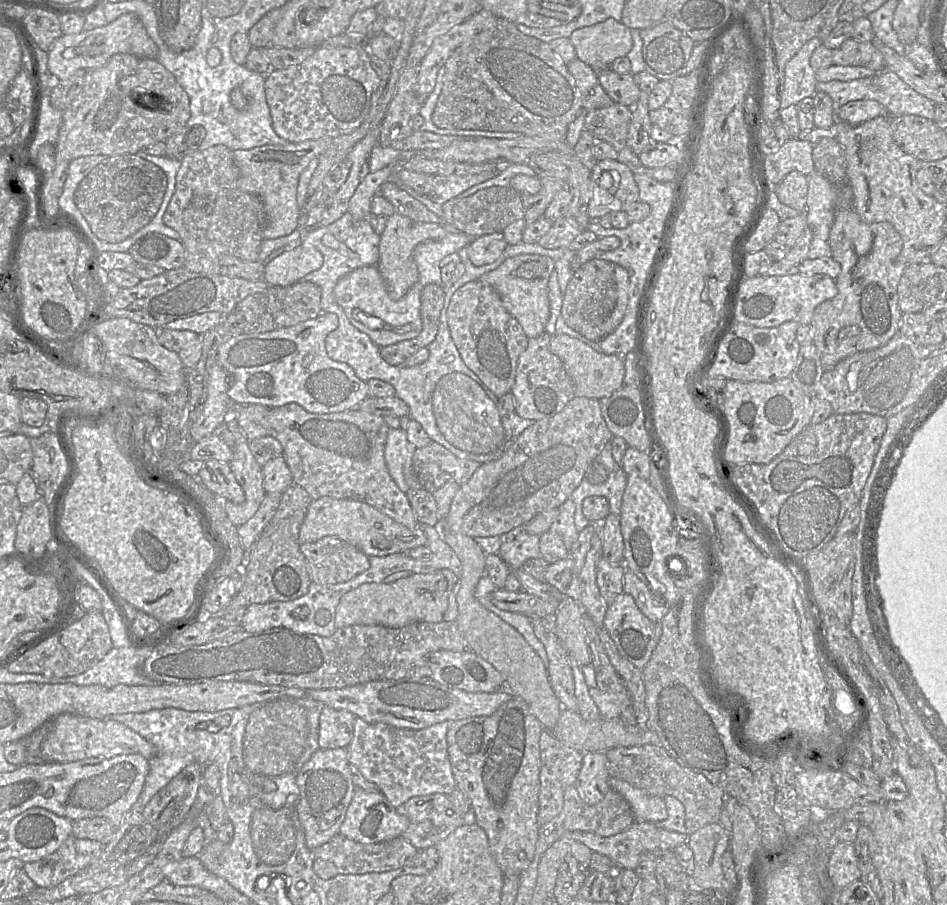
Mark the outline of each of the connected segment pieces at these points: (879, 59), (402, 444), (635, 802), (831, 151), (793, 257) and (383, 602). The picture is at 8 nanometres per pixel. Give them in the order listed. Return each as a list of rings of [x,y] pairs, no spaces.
[[[853,38],[833,50],[833,65],[867,67],[876,73],[888,70],[881,52],[873,42],[858,42]]]
[[[389,427],[384,452],[385,463],[392,479],[404,493],[410,489],[405,481],[404,469],[412,469],[416,449],[417,447],[408,441],[405,430]]]
[[[610,777],[609,784],[612,789],[621,794],[629,803],[635,817],[635,822],[651,822],[656,824],[667,818],[668,813],[664,798],[651,796],[645,791],[618,778]]]
[[[822,138],[813,144],[814,169],[839,189],[839,204],[829,233],[831,257],[841,265],[837,277],[837,295],[816,307],[810,327],[813,343],[817,347],[824,369],[832,369],[844,358],[860,351],[878,348],[886,344],[899,330],[901,310],[897,303],[897,286],[907,267],[902,255],[903,241],[889,222],[867,223],[861,219],[852,205],[849,188],[846,185],[846,156],[835,138]]]
[[[807,226],[786,257],[779,262],[773,262],[769,268],[761,271],[759,276],[770,277],[798,274],[799,266],[808,259],[812,238],[812,229]]]
[[[442,569],[430,574],[412,574],[394,583],[366,583],[344,594],[336,609],[335,627],[352,625],[382,625],[401,628],[417,622],[438,623],[448,608],[448,598],[459,583],[451,570]]]

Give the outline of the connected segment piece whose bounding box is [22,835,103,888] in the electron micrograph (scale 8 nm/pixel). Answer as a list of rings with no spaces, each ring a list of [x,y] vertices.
[[[70,835],[54,853],[39,861],[25,863],[22,869],[36,886],[50,888],[88,867],[98,857],[102,849],[103,845],[97,841],[78,839]]]

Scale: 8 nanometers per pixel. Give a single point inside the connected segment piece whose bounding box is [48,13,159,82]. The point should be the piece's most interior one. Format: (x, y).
(91, 49)

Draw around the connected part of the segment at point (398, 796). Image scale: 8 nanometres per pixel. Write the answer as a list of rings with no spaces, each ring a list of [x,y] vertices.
[[[356,717],[354,736],[347,746],[347,758],[366,779],[376,784],[381,793],[397,808],[414,796],[434,793],[448,795],[457,788],[453,776],[447,744],[447,733],[451,722],[443,721],[421,730],[396,728],[386,723],[368,723]]]

